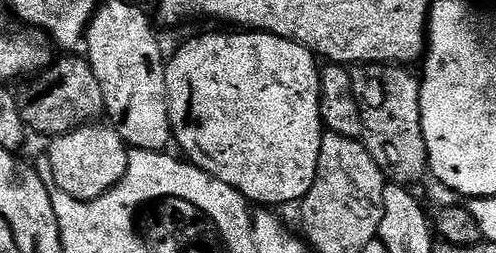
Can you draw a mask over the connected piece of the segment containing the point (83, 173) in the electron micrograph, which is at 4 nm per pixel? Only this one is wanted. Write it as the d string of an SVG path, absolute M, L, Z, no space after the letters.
M101 121L87 123L84 127L68 131L65 135L56 136L50 142L53 144L47 148L47 154L51 161L51 170L54 171L55 181L59 181L59 189L63 189L63 193L86 201L97 199L100 195L106 195L127 173L130 148L121 140L121 132L116 126L104 127L103 124L104 122Z

